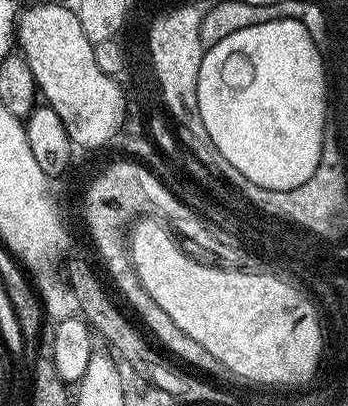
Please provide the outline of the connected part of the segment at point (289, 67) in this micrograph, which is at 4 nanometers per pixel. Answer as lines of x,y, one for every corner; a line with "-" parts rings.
272,19
263,25
251,25
247,29
239,29
239,33
231,33
219,41
219,45
208,48
202,54
201,64
199,65
199,117
203,117
203,125
207,133
212,133
213,139
217,139
217,147
249,175
249,179
257,179
257,183
265,183
265,187
270,187
272,191
278,189
286,191
307,181
311,173
315,173
318,162
321,159
321,145
326,142
326,133
324,131
324,119
327,106
327,79
325,83
325,68
327,63
321,57
319,49
316,48
316,42
307,33
307,29
299,21
294,19

